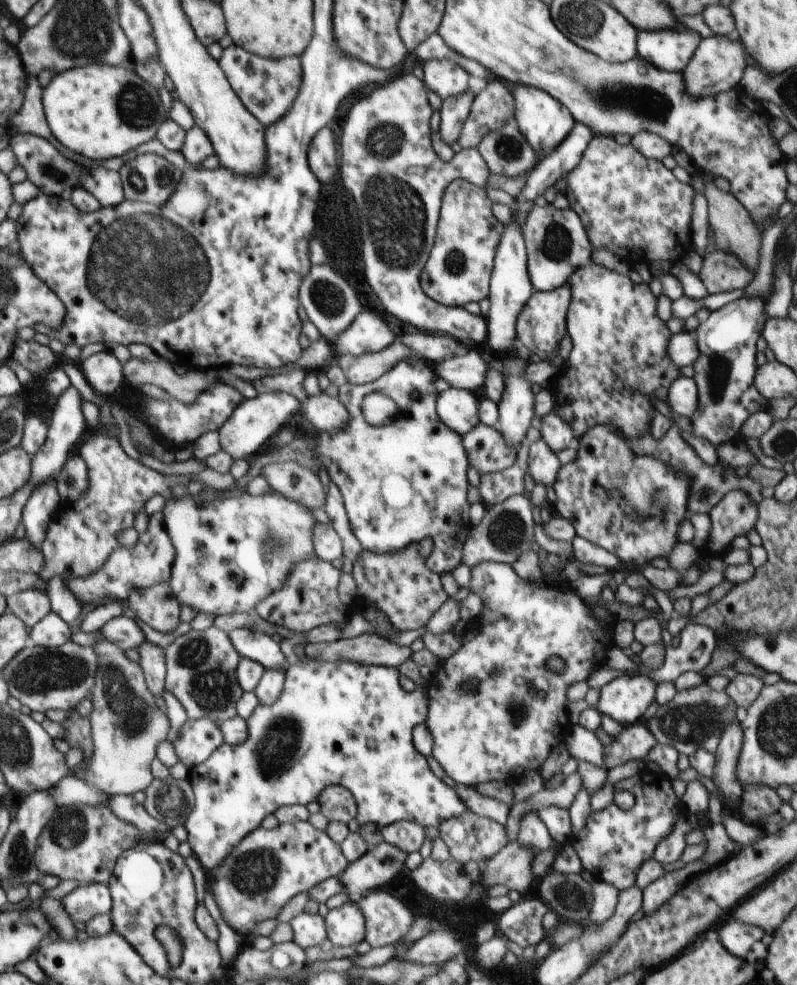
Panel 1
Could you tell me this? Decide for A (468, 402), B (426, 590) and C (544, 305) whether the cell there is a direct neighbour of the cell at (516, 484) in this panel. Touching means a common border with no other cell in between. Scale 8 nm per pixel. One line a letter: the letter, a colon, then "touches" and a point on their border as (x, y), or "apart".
A: apart
B: apart
C: apart

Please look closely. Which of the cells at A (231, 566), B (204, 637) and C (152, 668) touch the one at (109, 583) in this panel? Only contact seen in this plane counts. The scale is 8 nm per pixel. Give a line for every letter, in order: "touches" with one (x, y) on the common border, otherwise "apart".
A: touches (172, 544)
B: apart
C: apart

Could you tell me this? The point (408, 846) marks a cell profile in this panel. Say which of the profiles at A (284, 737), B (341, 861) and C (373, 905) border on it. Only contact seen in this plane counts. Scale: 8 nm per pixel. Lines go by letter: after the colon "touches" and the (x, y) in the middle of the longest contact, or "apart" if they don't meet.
A: touches (404, 820)
B: apart
C: apart

